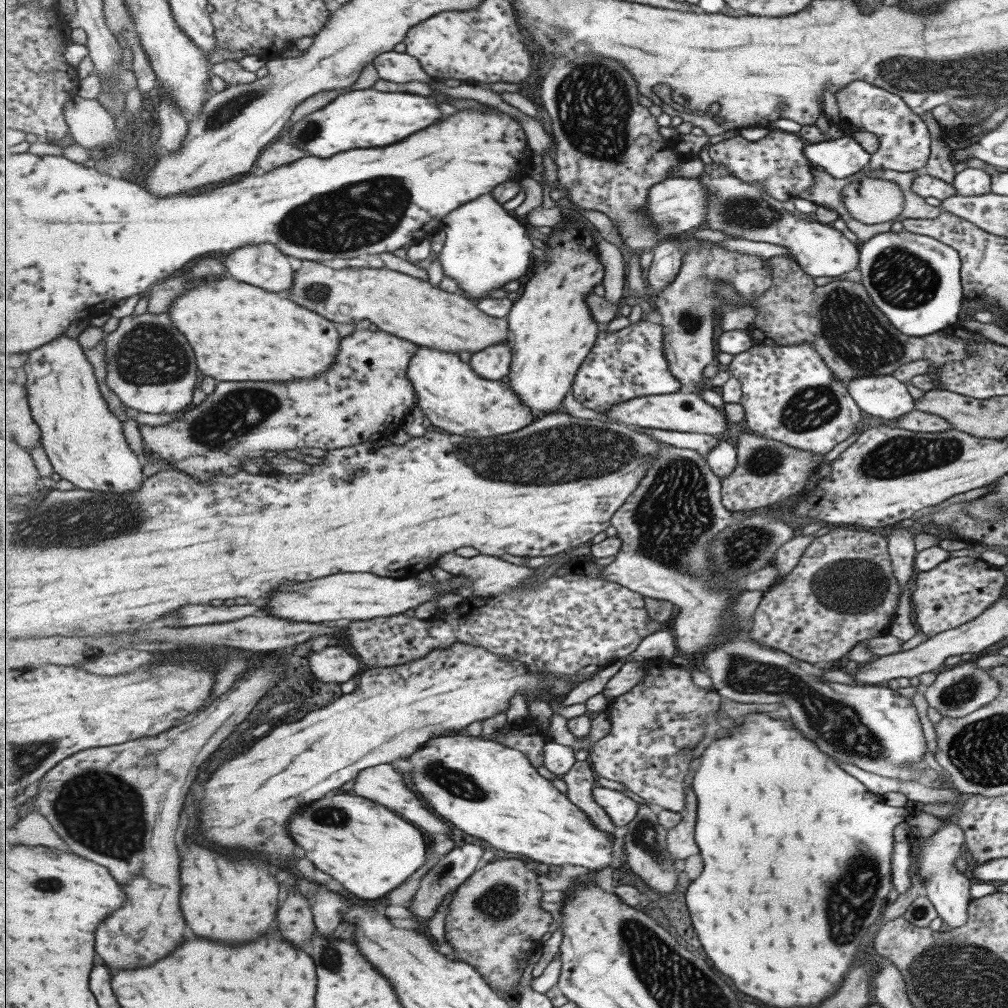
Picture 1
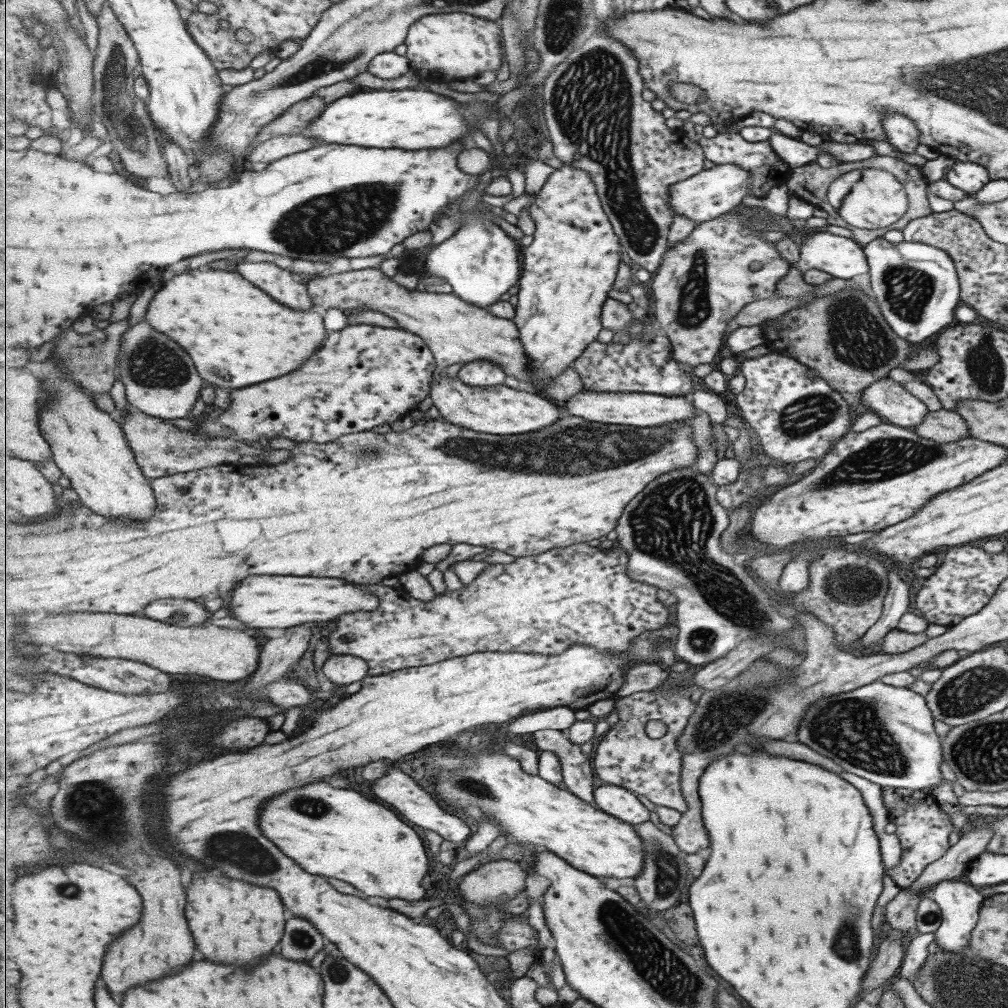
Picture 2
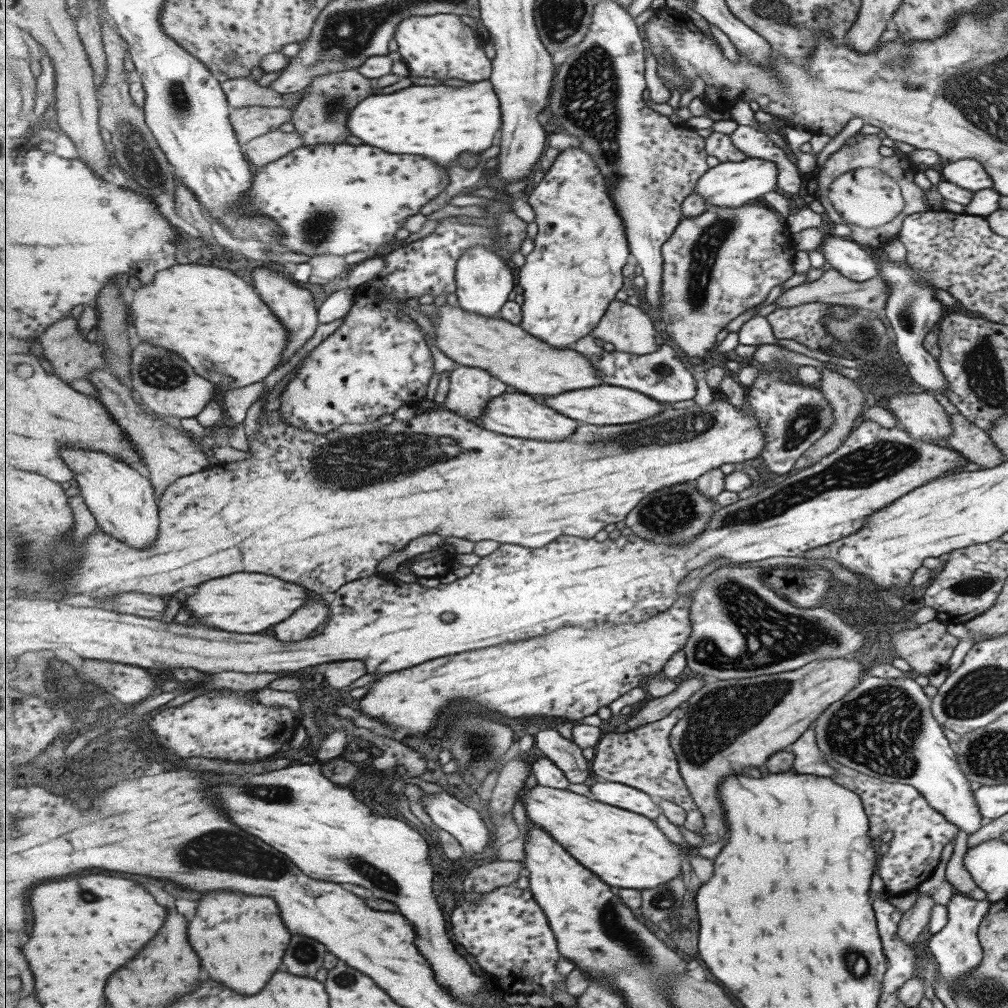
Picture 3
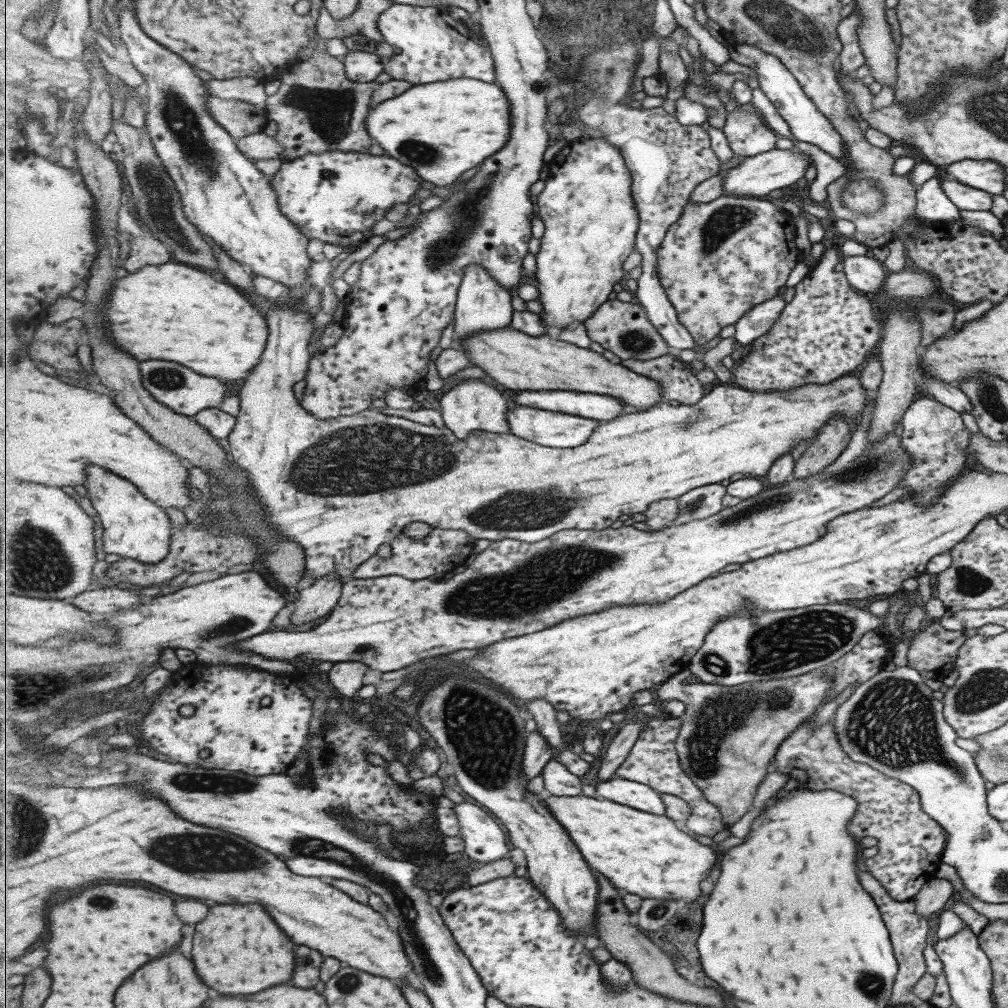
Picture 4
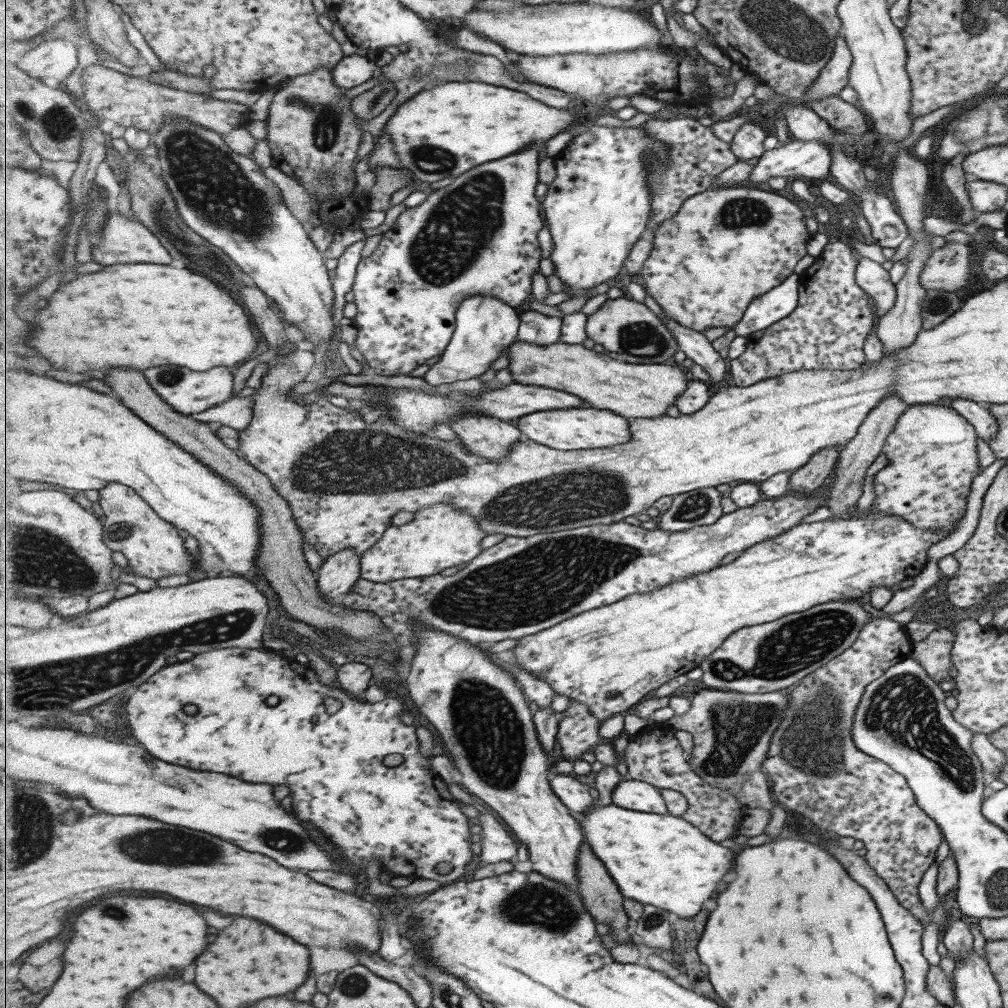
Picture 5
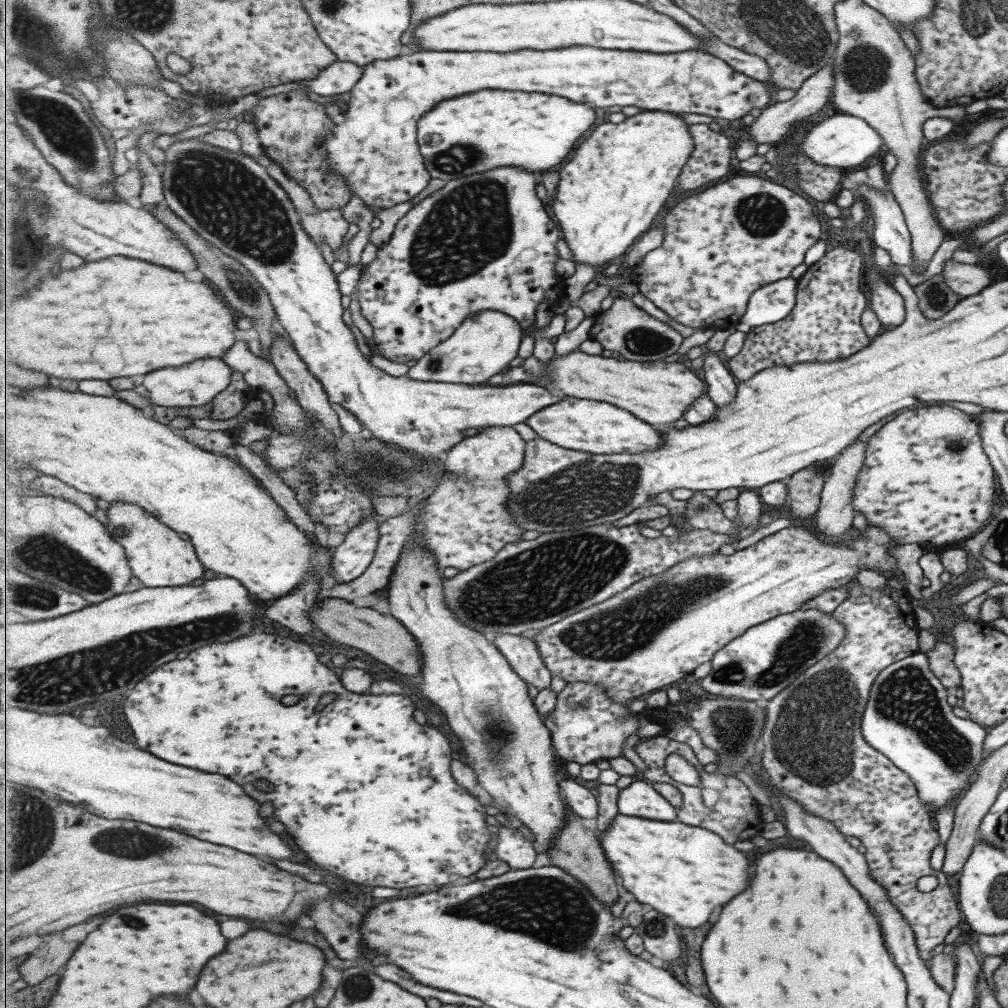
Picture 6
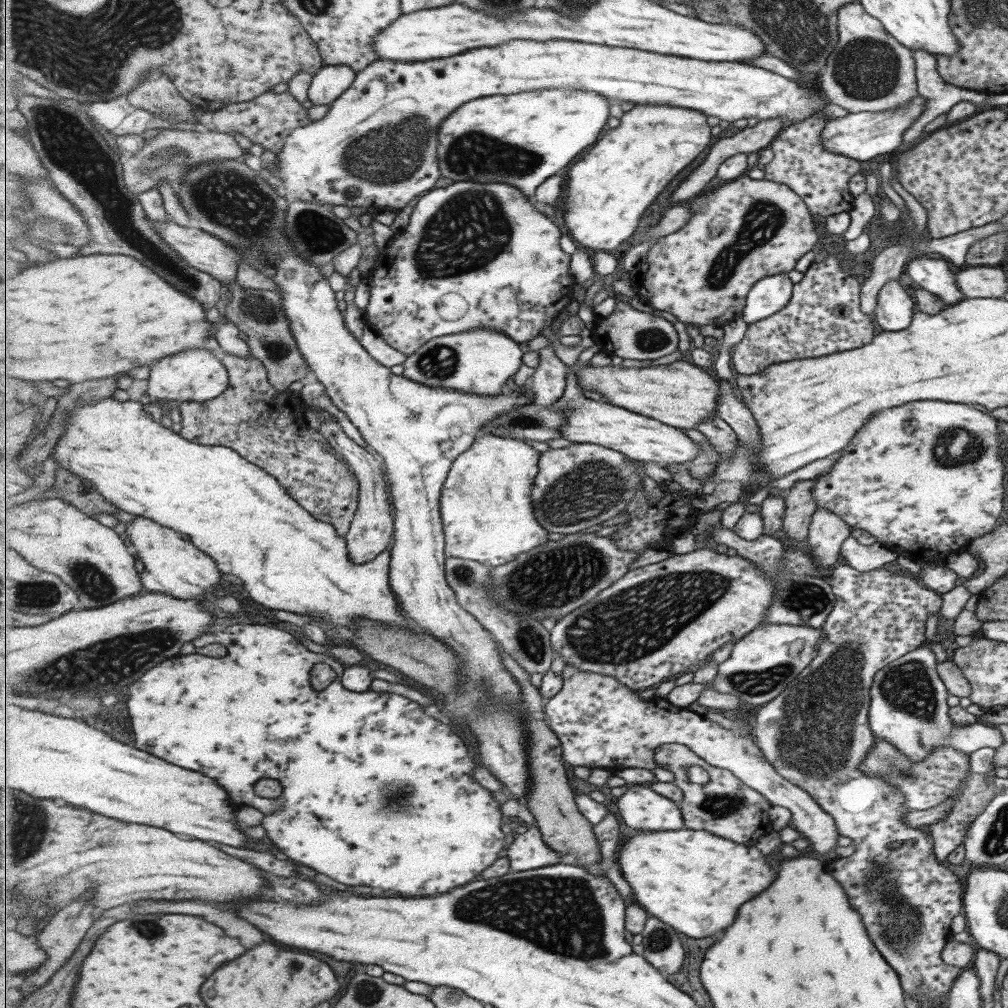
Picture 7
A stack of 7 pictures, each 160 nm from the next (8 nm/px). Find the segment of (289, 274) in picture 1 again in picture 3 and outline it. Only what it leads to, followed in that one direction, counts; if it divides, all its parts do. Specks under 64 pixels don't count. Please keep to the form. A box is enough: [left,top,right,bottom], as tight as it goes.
[252,267,319,364]

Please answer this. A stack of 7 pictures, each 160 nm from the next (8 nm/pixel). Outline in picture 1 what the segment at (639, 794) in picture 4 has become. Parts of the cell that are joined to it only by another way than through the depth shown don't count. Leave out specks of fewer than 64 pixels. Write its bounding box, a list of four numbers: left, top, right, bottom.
[594,787,640,826]

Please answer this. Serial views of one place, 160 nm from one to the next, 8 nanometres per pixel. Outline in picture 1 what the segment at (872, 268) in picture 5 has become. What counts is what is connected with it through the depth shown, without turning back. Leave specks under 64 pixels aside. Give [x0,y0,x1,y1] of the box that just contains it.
[697,164,858,278]

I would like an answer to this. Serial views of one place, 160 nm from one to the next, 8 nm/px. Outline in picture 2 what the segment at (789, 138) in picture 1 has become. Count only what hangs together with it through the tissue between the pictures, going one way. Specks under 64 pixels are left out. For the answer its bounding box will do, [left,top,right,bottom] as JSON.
[700,133,791,199]

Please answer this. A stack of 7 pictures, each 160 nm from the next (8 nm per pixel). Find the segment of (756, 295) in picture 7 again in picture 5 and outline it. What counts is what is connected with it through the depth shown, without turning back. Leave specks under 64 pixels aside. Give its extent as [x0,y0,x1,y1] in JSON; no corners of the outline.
[733,274,799,337]

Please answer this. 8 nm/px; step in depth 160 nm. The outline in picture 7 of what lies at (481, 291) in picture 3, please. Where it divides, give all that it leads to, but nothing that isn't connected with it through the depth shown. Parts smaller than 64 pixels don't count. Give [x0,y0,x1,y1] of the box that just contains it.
[404,328,525,396]

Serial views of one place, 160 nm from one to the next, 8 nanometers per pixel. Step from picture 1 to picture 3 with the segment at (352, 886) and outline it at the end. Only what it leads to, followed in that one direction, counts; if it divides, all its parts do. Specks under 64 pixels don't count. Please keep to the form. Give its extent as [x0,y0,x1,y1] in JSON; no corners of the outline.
[217,764,485,1005]

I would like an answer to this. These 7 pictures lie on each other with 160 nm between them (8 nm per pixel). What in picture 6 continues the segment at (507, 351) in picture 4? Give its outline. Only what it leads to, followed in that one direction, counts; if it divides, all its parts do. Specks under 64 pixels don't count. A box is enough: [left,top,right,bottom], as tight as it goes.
[521,350,708,427]

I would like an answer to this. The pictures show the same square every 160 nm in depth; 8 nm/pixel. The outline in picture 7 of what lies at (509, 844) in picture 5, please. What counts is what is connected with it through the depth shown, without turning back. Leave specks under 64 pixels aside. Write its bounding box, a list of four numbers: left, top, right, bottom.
[507,824,561,872]

